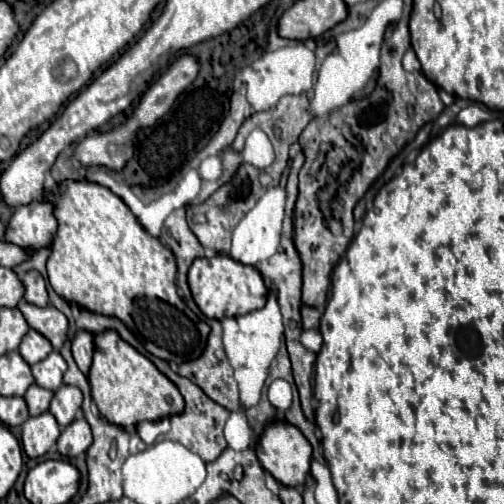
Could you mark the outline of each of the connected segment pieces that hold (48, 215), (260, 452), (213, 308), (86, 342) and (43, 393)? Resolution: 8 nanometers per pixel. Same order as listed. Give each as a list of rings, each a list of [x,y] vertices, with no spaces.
[[[37,200],[13,212],[11,220],[7,222],[3,240],[23,250],[35,252],[43,246],[49,246],[55,230],[57,220],[53,216],[53,204]]]
[[[275,420],[265,426],[261,440],[257,442],[257,458],[261,466],[281,484],[285,486],[303,486],[305,476],[309,474],[309,464],[311,464],[311,444],[307,438],[301,434],[301,430],[287,420]]]
[[[213,256],[213,258],[197,258],[189,268],[189,288],[193,294],[195,304],[207,318],[227,318],[227,316],[239,316],[249,314],[253,310],[259,310],[267,302],[267,286],[263,282],[263,276],[253,268],[245,266],[241,262],[235,262],[229,256]]]
[[[77,332],[77,336],[71,340],[71,350],[73,350],[73,358],[77,362],[77,366],[81,368],[81,372],[89,372],[89,364],[91,364],[91,356],[93,356],[93,334],[91,332]]]
[[[31,384],[23,398],[25,398],[25,402],[27,402],[29,414],[31,414],[31,416],[39,416],[41,412],[45,412],[45,410],[49,408],[49,402],[51,402],[51,398],[53,398],[53,392],[47,390],[47,388],[41,388],[41,386],[37,386],[37,384]]]

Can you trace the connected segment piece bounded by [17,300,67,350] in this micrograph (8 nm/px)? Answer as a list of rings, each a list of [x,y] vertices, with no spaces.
[[[21,300],[17,304],[17,308],[23,312],[27,324],[37,330],[39,334],[43,334],[55,350],[61,348],[61,344],[65,342],[67,338],[67,318],[63,312],[59,312],[55,306],[35,306],[35,304],[29,304],[25,300]]]

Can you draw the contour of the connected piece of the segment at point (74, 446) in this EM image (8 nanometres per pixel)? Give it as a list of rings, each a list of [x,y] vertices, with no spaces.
[[[81,418],[81,420],[73,420],[69,426],[63,428],[63,432],[57,440],[57,450],[65,458],[75,458],[81,452],[85,452],[91,442],[93,442],[91,428],[89,428],[87,420]]]

